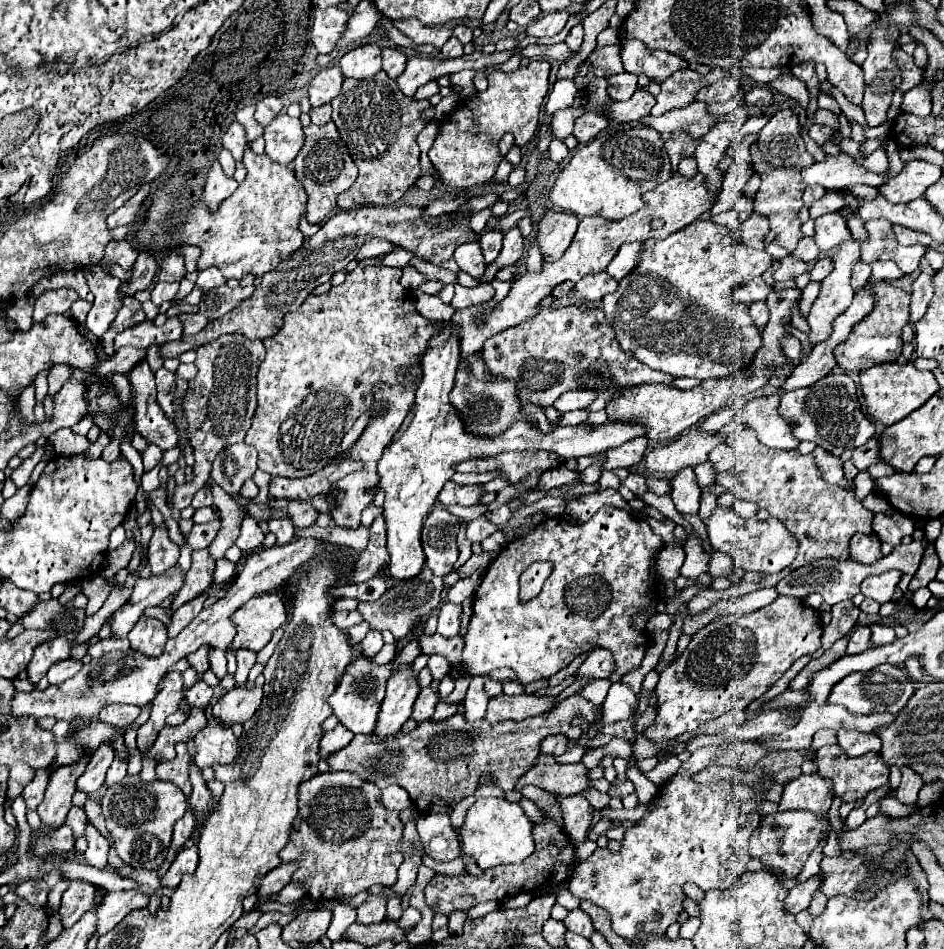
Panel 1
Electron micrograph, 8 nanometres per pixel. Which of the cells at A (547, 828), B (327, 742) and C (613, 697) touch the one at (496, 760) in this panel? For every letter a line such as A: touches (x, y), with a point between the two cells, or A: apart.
A: apart
B: touches (341, 749)
C: touches (599, 715)

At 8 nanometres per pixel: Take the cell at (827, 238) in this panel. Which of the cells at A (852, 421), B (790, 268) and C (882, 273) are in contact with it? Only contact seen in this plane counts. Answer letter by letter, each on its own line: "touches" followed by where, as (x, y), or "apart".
A: apart
B: apart
C: apart

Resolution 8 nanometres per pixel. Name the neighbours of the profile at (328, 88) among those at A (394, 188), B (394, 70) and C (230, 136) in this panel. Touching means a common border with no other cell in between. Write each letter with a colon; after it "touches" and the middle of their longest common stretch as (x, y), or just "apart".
A: touches (339, 91)
B: apart
C: apart

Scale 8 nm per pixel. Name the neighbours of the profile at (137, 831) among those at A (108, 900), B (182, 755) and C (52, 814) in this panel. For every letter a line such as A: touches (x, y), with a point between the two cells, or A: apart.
A: apart
B: touches (174, 784)
C: apart

